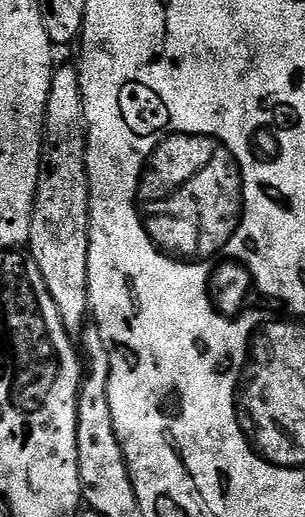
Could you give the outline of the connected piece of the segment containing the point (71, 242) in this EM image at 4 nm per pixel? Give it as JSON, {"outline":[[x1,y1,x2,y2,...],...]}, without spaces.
{"outline":[[57,65,52,72,50,96,46,104,44,117,44,153,42,169,34,212,30,220,30,236,26,243,27,253,38,264,38,272,42,272,42,280,46,280,46,288,50,292,50,300,54,300,54,308,58,308,58,316,62,316,62,324,69,336,76,340,83,335,90,322,88,304,88,225,90,224,90,196,88,195,88,173,86,172,86,144,88,143,88,127,84,125,84,97,80,72,75,65]]}

